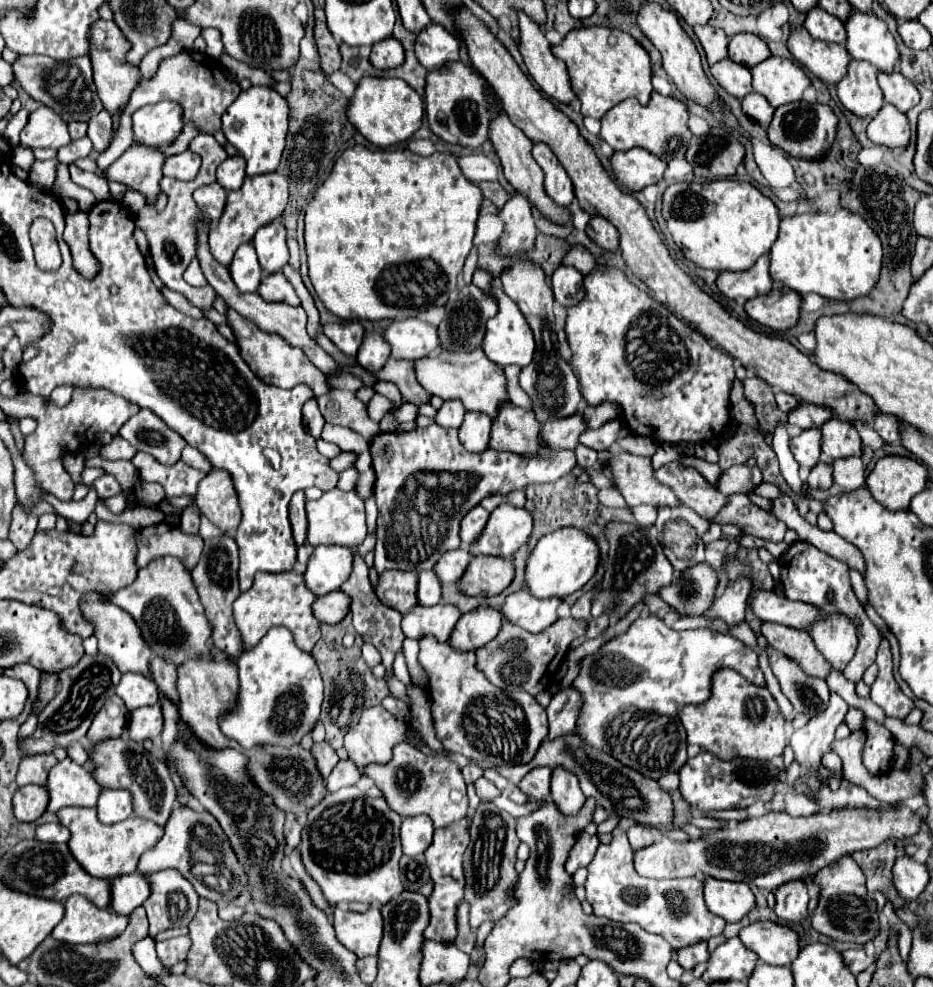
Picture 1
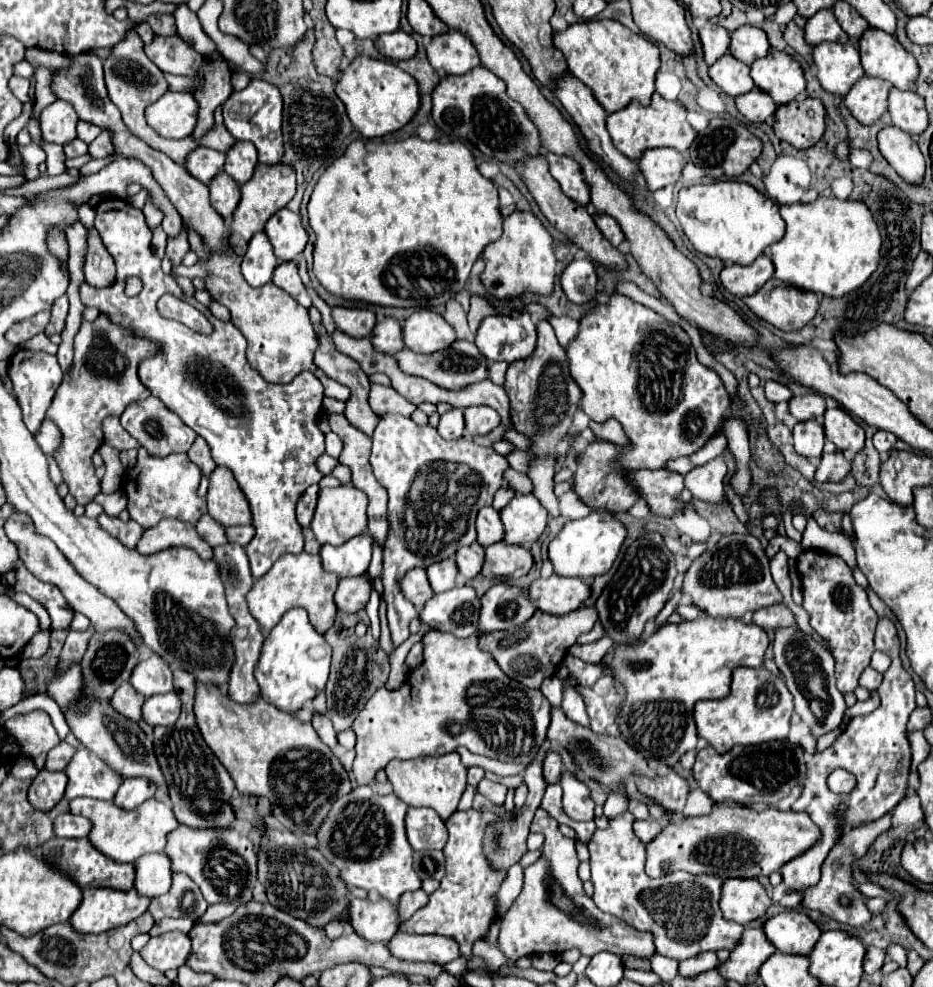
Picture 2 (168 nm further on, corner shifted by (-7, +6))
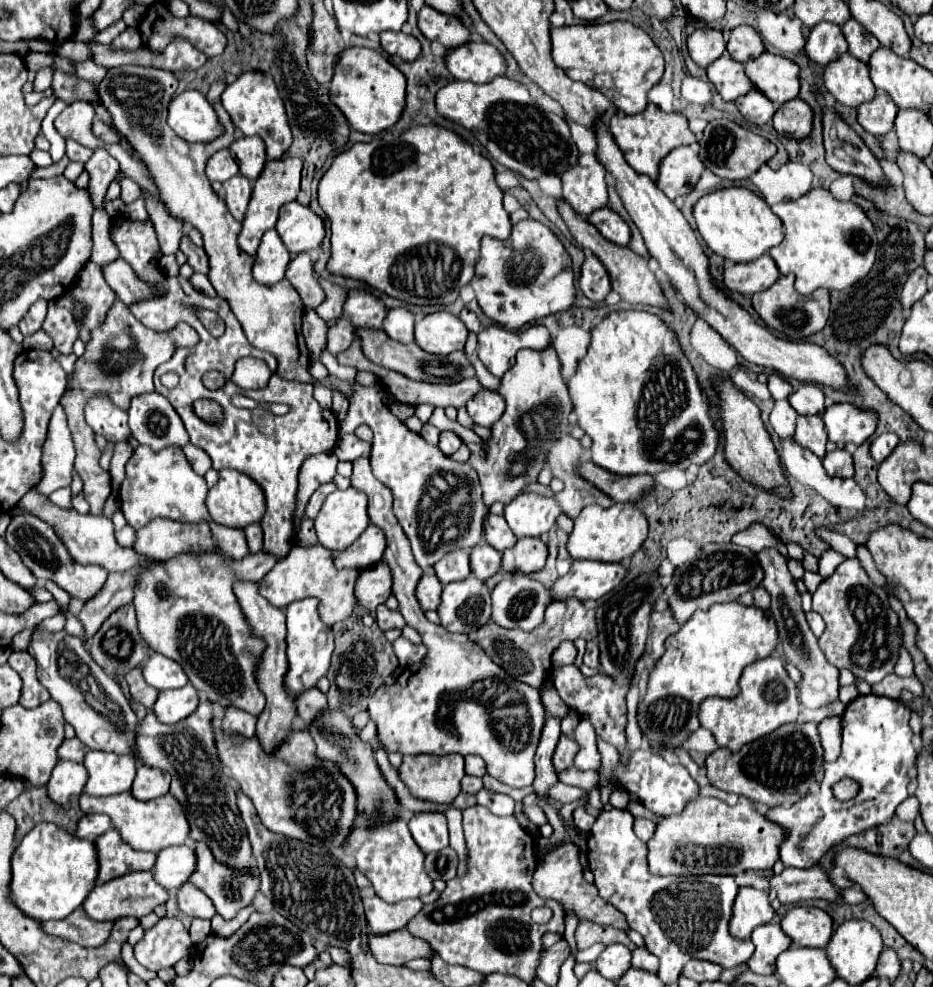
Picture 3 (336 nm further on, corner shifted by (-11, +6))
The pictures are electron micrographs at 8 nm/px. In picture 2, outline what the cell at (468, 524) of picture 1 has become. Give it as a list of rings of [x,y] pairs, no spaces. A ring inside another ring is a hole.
[[[482,507],[478,511],[476,531],[478,531],[478,543],[482,547],[498,543],[504,537],[504,527],[502,527],[500,515],[498,515],[498,511],[494,507]]]

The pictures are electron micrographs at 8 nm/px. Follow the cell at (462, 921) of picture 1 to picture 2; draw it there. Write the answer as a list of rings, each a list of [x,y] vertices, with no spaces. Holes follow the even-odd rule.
[[[478,940],[472,947],[474,955],[484,958],[486,963],[493,967],[515,966],[514,962],[508,961],[504,954],[499,950],[497,944],[491,944],[484,940]]]

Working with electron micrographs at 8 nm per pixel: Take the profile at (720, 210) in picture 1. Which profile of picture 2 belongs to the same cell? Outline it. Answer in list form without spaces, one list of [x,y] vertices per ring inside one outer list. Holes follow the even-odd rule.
[[[716,181],[704,185],[682,187],[678,193],[676,215],[684,235],[694,249],[708,257],[718,257],[726,263],[752,265],[766,247],[784,237],[784,219],[780,219],[780,205],[762,195],[750,183]]]

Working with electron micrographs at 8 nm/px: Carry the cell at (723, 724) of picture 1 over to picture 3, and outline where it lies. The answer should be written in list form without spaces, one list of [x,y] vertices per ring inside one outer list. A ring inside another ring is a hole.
[[[766,657],[762,661],[748,665],[742,673],[740,689],[742,693],[734,699],[708,697],[700,705],[700,725],[712,731],[718,747],[740,751],[742,745],[772,733],[784,723],[794,723],[798,719],[798,691],[794,681],[788,677],[784,661],[780,657]]]

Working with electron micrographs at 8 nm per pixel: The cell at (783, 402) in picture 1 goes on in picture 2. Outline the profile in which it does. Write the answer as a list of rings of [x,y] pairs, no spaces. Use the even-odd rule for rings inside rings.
[[[766,381],[766,397],[768,397],[768,401],[772,401],[772,403],[782,403],[782,401],[790,401],[790,397],[792,397],[792,391],[786,387],[786,385],[782,385],[782,383],[776,383],[776,381]]]

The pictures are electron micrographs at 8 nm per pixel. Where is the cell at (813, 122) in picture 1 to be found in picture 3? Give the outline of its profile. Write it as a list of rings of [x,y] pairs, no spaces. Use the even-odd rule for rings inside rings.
[[[802,99],[782,103],[772,117],[774,129],[784,137],[804,139],[812,131],[812,109]]]

